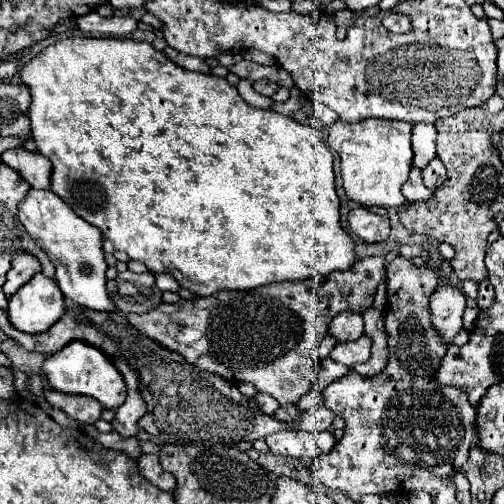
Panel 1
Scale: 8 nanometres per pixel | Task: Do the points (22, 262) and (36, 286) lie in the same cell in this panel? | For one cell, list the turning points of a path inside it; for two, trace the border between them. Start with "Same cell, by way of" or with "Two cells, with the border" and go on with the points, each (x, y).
Two cells, with the border (8, 298), (12, 297), (33, 275), (41, 272)

